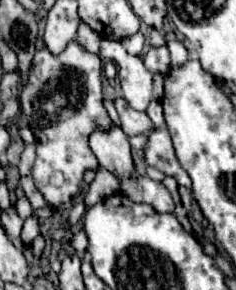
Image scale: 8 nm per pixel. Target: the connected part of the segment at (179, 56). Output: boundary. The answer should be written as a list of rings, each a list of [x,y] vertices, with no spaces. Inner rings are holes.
[[[171,40],[171,42],[167,42],[167,48],[171,52],[171,66],[181,66],[187,60],[187,50],[181,42]]]

